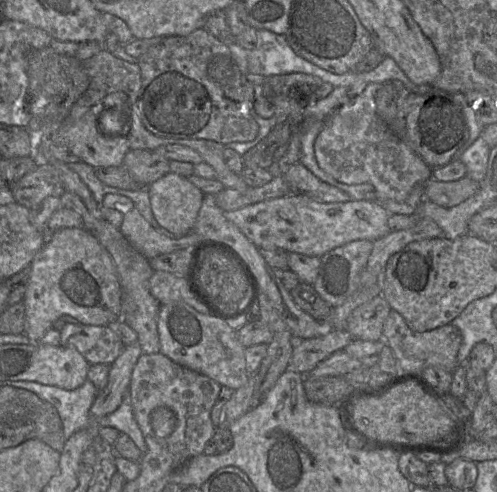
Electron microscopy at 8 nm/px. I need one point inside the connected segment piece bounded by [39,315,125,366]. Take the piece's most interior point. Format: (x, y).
(98, 344)

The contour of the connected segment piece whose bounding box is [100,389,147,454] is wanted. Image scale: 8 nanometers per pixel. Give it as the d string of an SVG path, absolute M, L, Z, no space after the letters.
M129 389L118 409L101 419L100 427L113 427L127 434L143 454L147 451L145 438L134 416Z

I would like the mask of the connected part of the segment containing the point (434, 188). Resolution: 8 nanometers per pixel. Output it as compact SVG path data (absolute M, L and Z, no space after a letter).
M467 176L448 182L430 179L424 186L424 200L443 208L452 208L472 197L479 186L480 183Z

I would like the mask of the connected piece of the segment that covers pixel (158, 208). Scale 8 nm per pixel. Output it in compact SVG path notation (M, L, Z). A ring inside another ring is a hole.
M169 172L151 183L148 193L153 216L162 227L176 236L192 231L204 193L188 177Z

